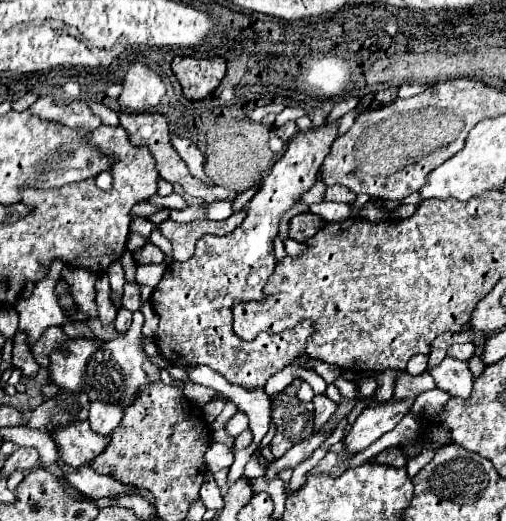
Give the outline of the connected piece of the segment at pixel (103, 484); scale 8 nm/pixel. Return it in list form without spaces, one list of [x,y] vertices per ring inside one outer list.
[[[59,463],[59,467],[63,469],[65,477],[69,479],[69,483],[73,487],[77,487],[81,493],[93,497],[93,499],[101,499],[101,497],[111,497],[111,493],[117,495],[117,499],[121,497],[129,497],[131,493],[139,495],[135,487],[127,487],[125,483],[119,483],[111,477],[99,475],[95,473],[91,467],[79,467],[79,471],[67,471],[63,467],[63,463]]]

